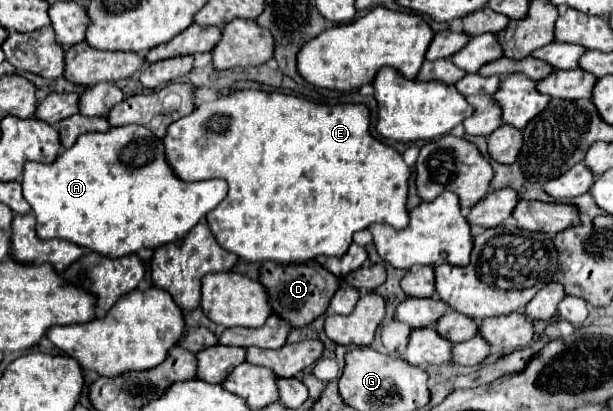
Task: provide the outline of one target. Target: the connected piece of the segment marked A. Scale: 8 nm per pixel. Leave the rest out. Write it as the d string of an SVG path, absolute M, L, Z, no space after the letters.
M119 126L109 132L81 134L77 142L63 150L55 162L27 162L23 166L23 198L31 204L37 218L37 236L41 240L63 238L109 258L135 254L141 248L159 248L185 238L187 232L227 196L225 180L179 182L163 158L163 142L145 126Z

